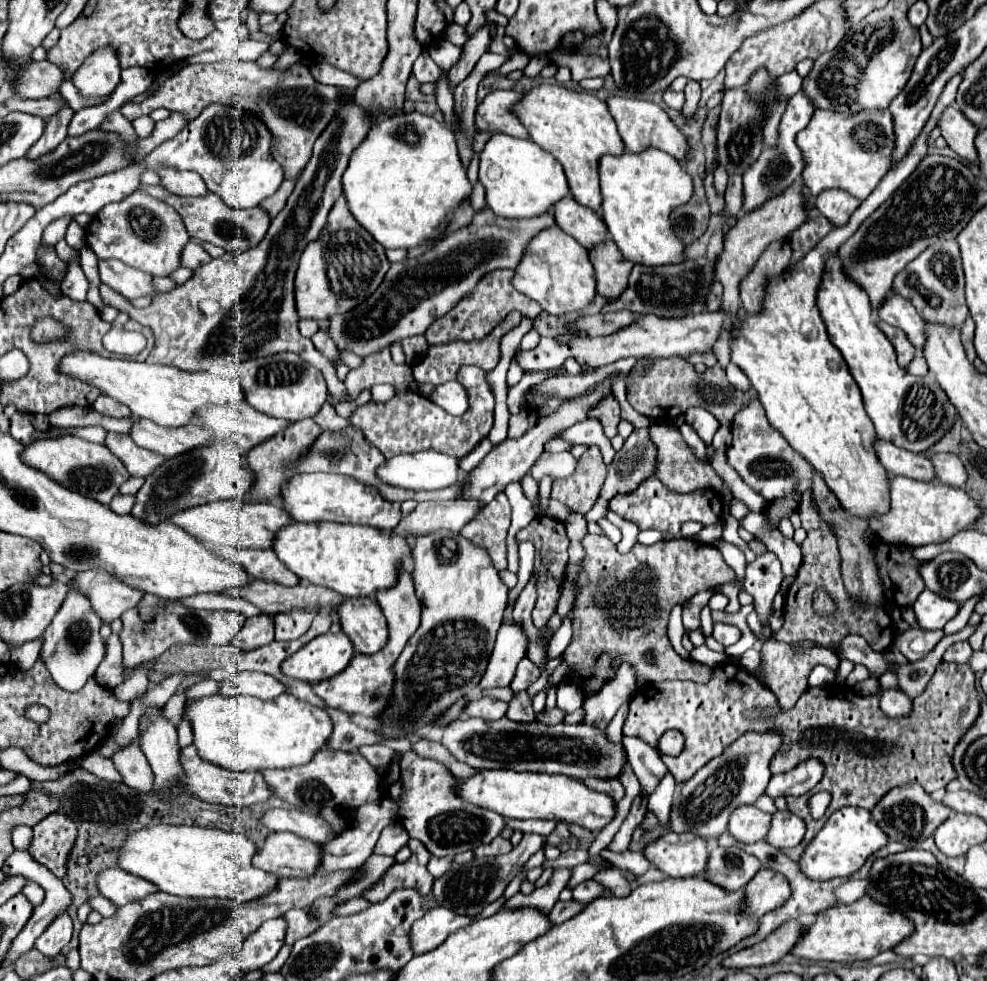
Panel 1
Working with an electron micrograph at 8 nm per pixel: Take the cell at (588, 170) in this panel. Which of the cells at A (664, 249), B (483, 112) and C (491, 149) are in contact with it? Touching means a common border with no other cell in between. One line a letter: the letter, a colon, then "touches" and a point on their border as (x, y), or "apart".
A: touches (598, 175)
B: touches (517, 117)
C: touches (555, 158)

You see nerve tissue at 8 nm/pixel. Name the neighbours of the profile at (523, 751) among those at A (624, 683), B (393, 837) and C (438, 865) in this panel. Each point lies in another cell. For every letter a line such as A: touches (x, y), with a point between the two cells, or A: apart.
A: touches (592, 726)
B: apart
C: apart

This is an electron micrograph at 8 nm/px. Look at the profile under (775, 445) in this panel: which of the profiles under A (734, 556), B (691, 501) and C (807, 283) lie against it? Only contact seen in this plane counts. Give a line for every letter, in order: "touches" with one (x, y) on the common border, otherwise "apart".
A: apart
B: apart
C: touches (780, 432)

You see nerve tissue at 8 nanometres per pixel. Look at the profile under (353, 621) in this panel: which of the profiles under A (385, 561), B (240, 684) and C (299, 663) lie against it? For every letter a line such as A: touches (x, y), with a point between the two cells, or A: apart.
A: touches (359, 596)
B: apart
C: touches (349, 640)

